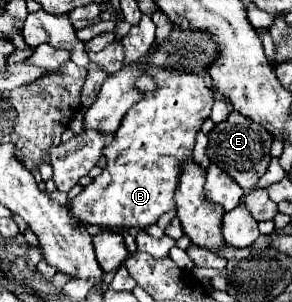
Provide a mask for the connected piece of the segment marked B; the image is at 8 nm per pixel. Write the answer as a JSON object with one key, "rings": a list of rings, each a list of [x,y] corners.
{"rings":[[[150,61],[146,63],[146,73],[154,79],[156,89],[130,107],[102,151],[106,157],[104,171],[72,199],[72,213],[86,225],[102,231],[106,227],[146,229],[174,207],[174,191],[182,173],[180,165],[184,159],[192,159],[196,135],[214,105],[212,87],[206,77],[178,69],[162,69]]]}

